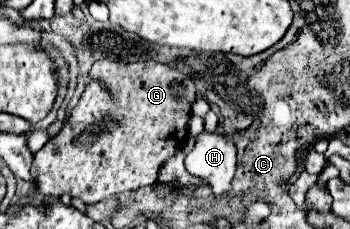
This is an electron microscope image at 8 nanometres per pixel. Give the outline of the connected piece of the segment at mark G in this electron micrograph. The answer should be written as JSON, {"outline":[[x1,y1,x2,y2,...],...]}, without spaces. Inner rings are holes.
{"outline":[[98,60,92,66,92,80,86,86,78,106,66,120,58,136,54,136,36,156,32,164,34,190,38,194,62,196,68,192,72,198,80,198,86,204,96,204,106,196,134,190,140,186,152,186,158,178,160,164,170,158,178,148,182,148,182,136,186,134,186,124,190,120,190,104,196,98,194,82,178,70,158,62,110,62],[98,80,106,82,108,90,102,90]]}

